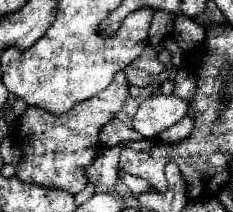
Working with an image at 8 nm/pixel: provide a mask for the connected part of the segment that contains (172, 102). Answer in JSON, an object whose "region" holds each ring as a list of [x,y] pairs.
{"region":[[[158,95],[146,99],[136,115],[134,115],[134,129],[142,133],[146,139],[166,131],[188,113],[188,101],[174,97],[174,95]]]}

